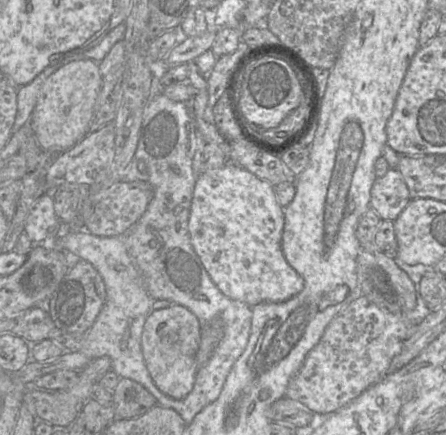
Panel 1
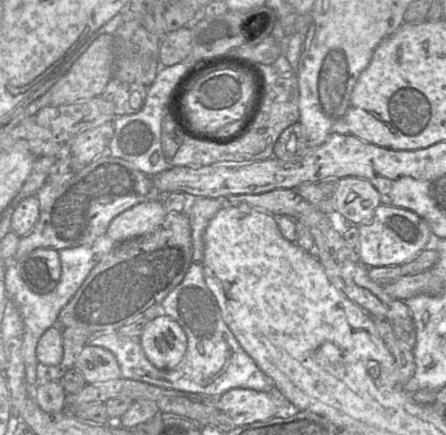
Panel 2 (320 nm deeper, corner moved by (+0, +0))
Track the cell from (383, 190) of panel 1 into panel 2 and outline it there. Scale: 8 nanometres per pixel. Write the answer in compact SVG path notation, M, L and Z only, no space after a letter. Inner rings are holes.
M344 177L338 181L333 195L335 211L343 216L349 224L362 224L369 222L375 209L381 205L380 194L372 183L359 177Z

